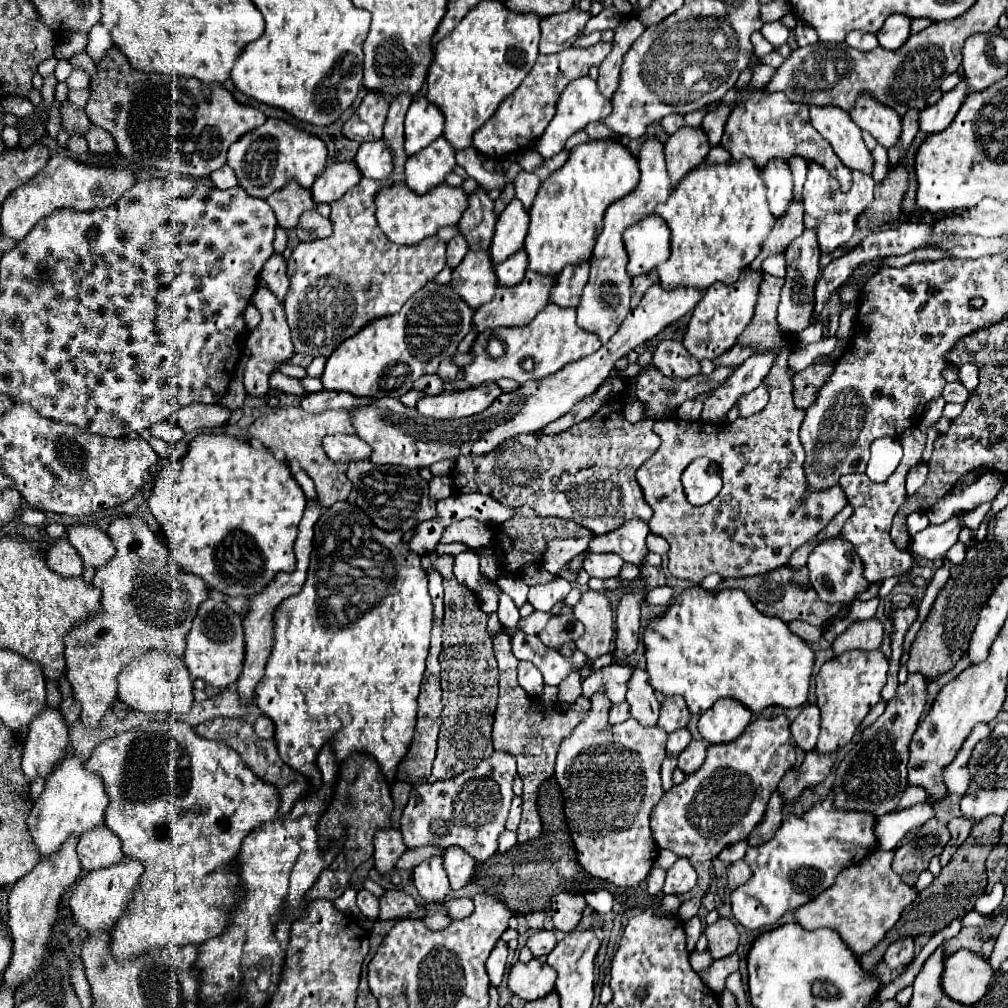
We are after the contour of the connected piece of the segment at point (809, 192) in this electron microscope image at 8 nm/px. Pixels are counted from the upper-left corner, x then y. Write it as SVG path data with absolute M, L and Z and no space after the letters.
M818 162L808 164L808 180L802 190L804 224L806 228L818 230L818 244L822 252L834 252L836 248L850 242L858 214L862 214L872 202L872 190L874 190L872 174L862 174L862 170L852 170L852 188L846 194L842 194L838 180L830 176L830 172L824 166L818 166Z

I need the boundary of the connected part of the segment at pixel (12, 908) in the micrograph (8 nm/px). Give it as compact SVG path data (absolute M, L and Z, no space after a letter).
M68 838L62 848L46 858L50 866L36 866L32 872L28 872L18 884L14 884L8 892L8 926L10 926L10 936L12 936L12 960L4 972L4 986L20 986L34 968L40 966L40 960L44 956L46 944L50 940L52 924L58 916L58 900L60 896L72 888L78 880L78 874L82 870L78 856L76 856L76 844L78 838Z

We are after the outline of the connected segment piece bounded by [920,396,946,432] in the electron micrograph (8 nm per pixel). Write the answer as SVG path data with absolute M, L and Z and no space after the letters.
M938 396L938 398L934 398L928 406L926 406L926 412L924 412L924 418L922 418L922 422L920 422L920 430L922 432L926 432L940 416L942 416L942 408L944 408L944 404L946 404L946 400L942 398L942 396Z

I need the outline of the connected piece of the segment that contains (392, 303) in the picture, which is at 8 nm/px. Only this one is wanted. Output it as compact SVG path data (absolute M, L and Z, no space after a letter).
M402 92L392 98L386 126L384 126L384 138L388 140L388 146L394 150L394 172L390 178L384 182L374 182L368 178L362 178L360 184L350 188L338 202L332 202L330 208L330 220L334 226L334 232L330 238L318 240L318 246L310 246L310 242L300 242L296 250L292 252L288 260L288 278L290 278L290 290L284 298L286 306L286 318L292 328L292 342L294 350L300 354L310 354L310 356L330 356L338 344L342 344L346 338L354 336L362 326L366 326L374 318L390 316L396 314L404 302L420 290L430 278L434 278L444 266L446 266L446 244L434 236L426 238L426 242L418 242L418 246L394 246L382 234L382 230L376 224L374 218L374 194L380 190L380 184L390 184L392 180L404 180L404 162L406 162L406 152L404 152L404 116L406 110L412 102L412 94Z

